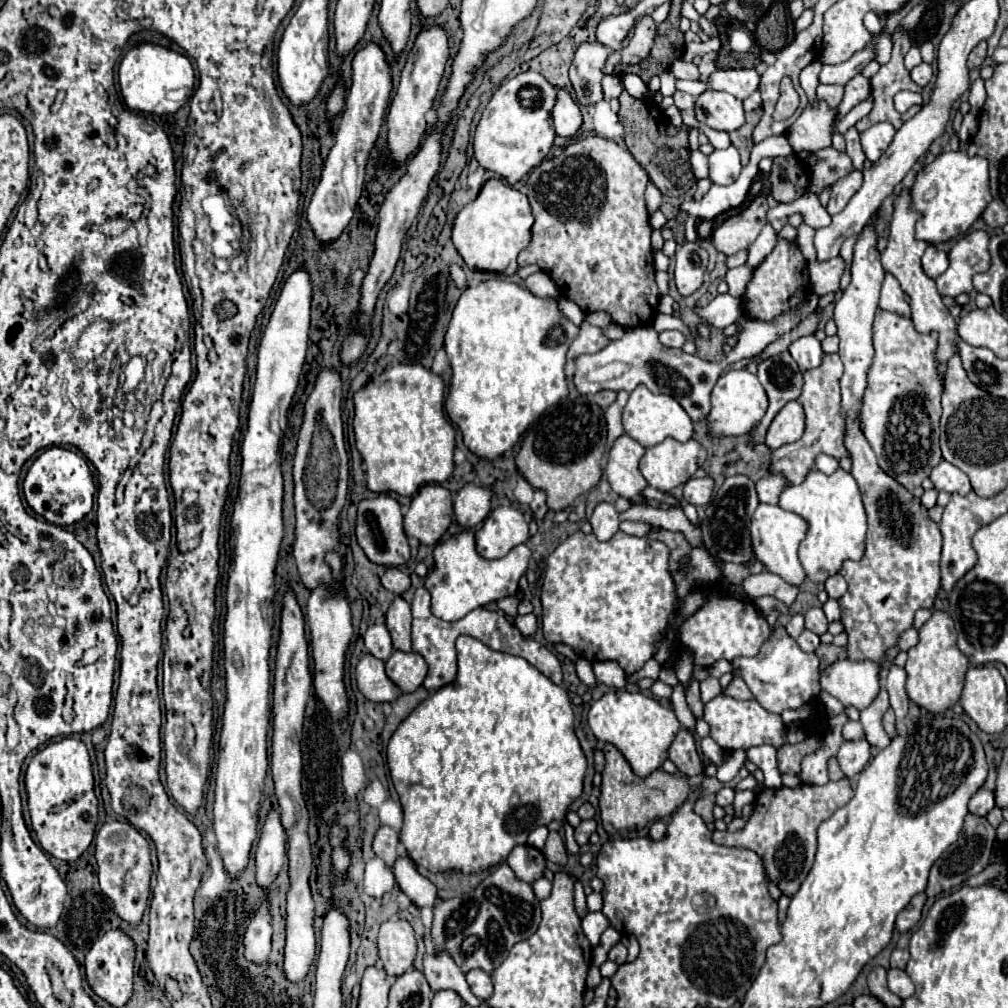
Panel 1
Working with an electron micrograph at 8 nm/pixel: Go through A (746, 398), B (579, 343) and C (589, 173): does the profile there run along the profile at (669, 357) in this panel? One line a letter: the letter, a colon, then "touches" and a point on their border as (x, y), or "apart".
A: touches (709, 397)
B: touches (592, 353)
C: touches (640, 327)

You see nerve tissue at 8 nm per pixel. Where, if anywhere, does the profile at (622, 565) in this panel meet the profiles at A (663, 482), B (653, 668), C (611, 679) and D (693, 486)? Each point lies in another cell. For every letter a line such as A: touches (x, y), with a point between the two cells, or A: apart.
A: apart
B: touches (642, 666)
C: touches (614, 661)
D: apart

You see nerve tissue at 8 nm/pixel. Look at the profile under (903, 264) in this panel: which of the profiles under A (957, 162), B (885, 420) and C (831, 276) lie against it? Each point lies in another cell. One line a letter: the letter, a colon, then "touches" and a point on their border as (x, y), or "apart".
A: touches (916, 220)
B: touches (937, 343)
C: apart

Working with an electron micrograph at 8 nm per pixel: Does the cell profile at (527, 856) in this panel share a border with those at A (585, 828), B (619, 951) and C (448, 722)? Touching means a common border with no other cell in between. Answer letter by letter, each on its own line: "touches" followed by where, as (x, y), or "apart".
A: apart
B: apart
C: touches (512, 850)

